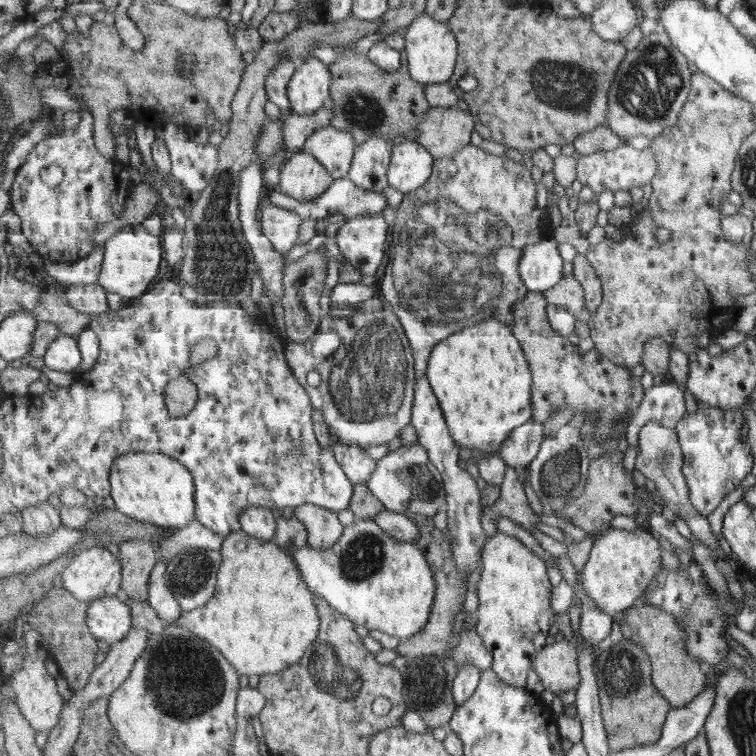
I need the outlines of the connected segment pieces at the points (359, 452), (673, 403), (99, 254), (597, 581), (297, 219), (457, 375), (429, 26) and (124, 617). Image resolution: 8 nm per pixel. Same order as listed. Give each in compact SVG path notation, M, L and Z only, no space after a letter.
M343 441L333 444L338 463L344 468L346 475L354 485L368 484L372 474L378 468L379 460L371 458L365 447L360 445L348 445Z
M657 380L654 386L645 391L640 405L632 411L626 427L625 438L636 453L640 429L645 423L657 422L667 428L675 429L679 421L687 413L683 387L677 382L662 382Z
M105 246L92 251L89 256L75 263L59 264L45 260L46 273L51 281L62 288L75 285L96 284L99 281L104 262Z
M610 527L596 536L590 559L582 569L584 592L612 617L638 604L647 587L657 581L663 571L661 544L644 528L623 530Z
M264 201L259 219L265 236L269 237L278 252L286 255L297 245L299 226L303 220L297 210L281 208Z
M494 318L465 328L437 344L431 352L426 376L431 380L433 393L445 414L451 436L463 449L477 448L481 453L496 454L515 428L534 419L534 376L530 361L510 326Z
M427 12L417 16L403 31L406 38L406 55L413 80L421 84L443 84L454 75L458 64L459 42L448 22L435 20Z
M118 595L95 599L90 602L87 624L97 640L102 639L113 646L127 638L129 631L133 628L131 605L126 602L125 597Z

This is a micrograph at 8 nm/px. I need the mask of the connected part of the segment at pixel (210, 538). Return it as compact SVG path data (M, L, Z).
M196 518L189 526L178 529L169 541L165 541L157 547L158 558L167 559L167 562L171 562L173 557L190 546L220 551L221 546L223 546L222 540L225 540L225 536L213 532Z

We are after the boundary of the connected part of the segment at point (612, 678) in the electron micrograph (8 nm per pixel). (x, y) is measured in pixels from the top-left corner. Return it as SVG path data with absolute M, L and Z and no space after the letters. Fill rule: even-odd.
M622 638L616 645L599 656L596 661L602 717L608 735L611 752L633 749L658 742L662 736L668 714L673 706L657 690L653 680L652 660L648 652L635 642Z

